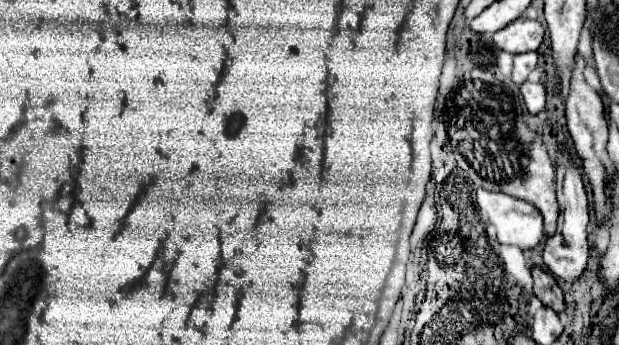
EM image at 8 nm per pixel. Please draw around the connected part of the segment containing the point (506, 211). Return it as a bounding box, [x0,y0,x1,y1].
[476,189,546,249]

